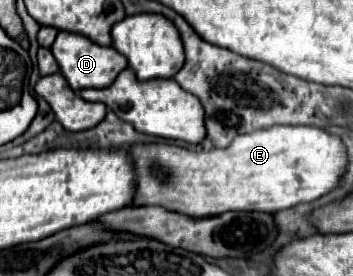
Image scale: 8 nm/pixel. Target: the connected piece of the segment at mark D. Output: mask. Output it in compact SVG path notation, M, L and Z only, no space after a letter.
M59 31L51 51L53 51L53 55L59 63L59 69L61 69L63 77L67 79L67 83L71 85L73 91L81 91L81 89L87 89L87 87L105 89L127 67L125 55L121 55L113 47L101 47L101 45L93 43L91 39L85 39L83 35L69 33L69 31Z

